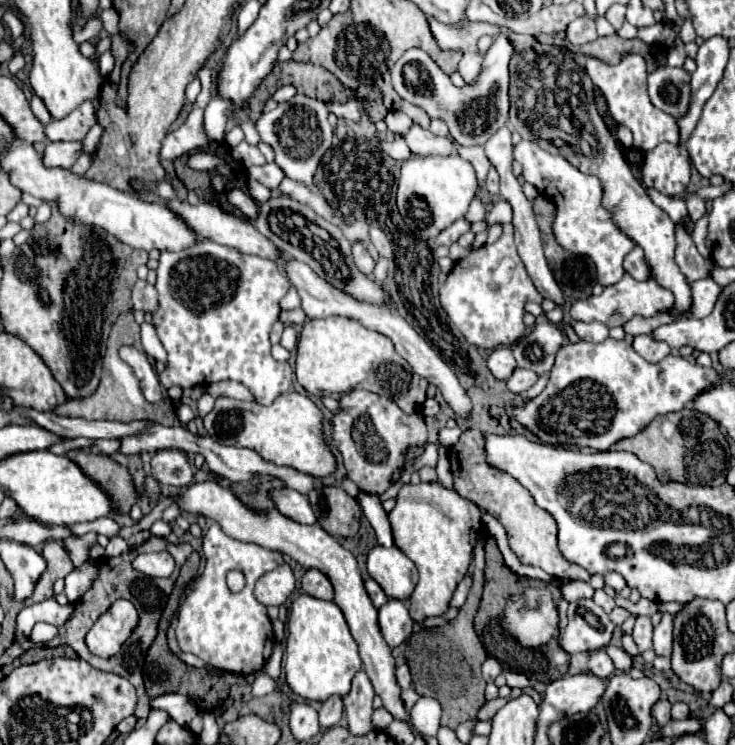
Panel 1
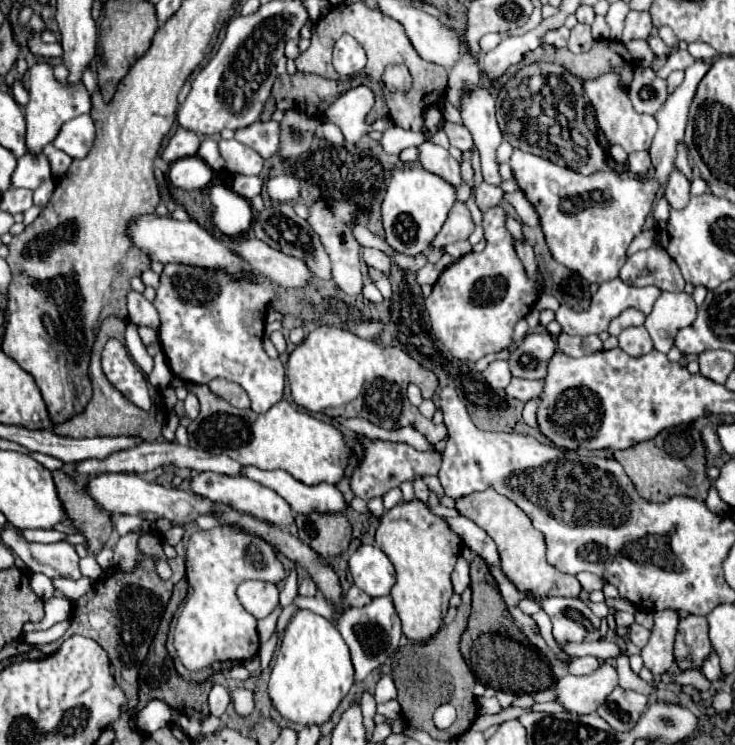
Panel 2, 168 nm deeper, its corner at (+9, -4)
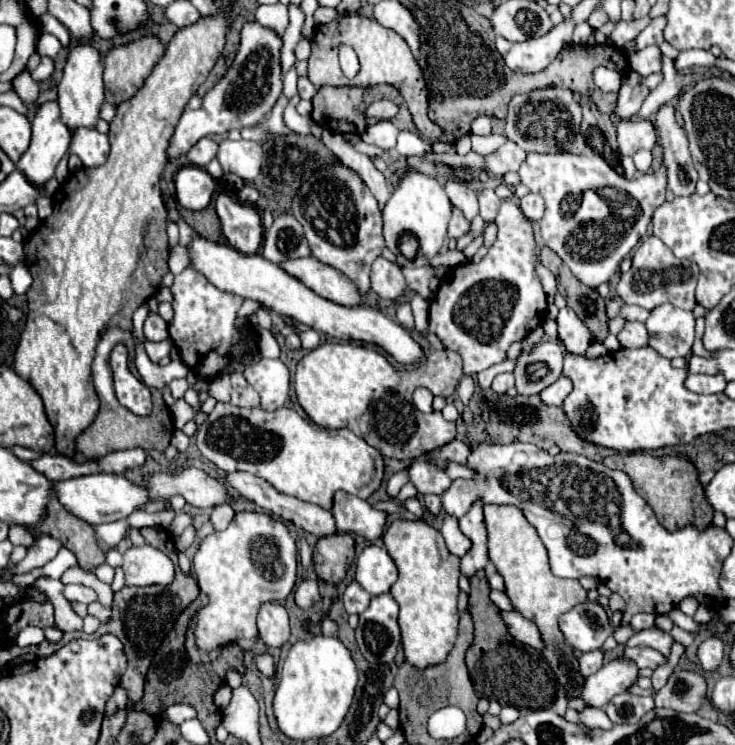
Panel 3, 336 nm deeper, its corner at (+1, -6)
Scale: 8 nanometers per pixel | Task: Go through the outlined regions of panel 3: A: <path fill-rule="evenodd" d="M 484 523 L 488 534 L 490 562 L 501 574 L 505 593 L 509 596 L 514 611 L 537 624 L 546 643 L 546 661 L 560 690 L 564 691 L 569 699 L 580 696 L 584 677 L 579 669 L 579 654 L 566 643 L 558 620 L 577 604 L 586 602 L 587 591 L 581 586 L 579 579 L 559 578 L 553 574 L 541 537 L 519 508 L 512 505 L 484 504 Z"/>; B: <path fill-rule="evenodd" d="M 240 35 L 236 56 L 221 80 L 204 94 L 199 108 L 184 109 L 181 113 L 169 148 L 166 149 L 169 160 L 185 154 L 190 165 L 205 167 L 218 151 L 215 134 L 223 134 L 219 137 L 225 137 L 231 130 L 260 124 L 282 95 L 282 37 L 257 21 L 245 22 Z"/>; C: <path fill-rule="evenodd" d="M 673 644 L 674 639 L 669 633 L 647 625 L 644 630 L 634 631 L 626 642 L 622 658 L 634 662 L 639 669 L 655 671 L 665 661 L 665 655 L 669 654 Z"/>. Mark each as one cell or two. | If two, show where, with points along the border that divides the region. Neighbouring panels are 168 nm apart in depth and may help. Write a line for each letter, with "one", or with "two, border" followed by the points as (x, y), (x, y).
A: one
B: two, border (214, 138), (211, 136), (201, 137), (186, 154)
C: two, border (625, 645), (650, 647), (664, 655)

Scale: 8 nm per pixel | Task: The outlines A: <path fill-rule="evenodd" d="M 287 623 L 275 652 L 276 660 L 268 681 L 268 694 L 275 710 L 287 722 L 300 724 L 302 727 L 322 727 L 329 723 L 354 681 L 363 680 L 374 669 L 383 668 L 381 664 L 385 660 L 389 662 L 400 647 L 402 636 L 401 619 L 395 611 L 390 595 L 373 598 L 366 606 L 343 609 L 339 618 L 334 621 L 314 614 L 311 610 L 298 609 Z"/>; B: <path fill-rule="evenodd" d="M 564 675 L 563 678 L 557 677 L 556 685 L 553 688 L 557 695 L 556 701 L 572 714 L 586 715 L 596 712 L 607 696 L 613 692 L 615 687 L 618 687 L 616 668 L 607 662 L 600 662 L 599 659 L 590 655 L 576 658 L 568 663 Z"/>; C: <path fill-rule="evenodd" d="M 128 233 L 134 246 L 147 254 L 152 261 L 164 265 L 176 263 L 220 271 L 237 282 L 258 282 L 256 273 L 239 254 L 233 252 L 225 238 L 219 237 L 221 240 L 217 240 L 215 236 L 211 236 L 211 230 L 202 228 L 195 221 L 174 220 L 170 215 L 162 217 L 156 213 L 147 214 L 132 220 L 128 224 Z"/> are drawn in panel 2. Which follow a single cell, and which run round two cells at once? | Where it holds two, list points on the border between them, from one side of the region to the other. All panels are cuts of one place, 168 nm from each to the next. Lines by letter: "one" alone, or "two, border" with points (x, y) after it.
A: two, border (332, 621), (332, 625), (349, 650), (350, 660), (354, 669), (353, 677), (355, 679)
B: two, border (601, 662), (590, 673), (575, 675), (566, 672)
C: one

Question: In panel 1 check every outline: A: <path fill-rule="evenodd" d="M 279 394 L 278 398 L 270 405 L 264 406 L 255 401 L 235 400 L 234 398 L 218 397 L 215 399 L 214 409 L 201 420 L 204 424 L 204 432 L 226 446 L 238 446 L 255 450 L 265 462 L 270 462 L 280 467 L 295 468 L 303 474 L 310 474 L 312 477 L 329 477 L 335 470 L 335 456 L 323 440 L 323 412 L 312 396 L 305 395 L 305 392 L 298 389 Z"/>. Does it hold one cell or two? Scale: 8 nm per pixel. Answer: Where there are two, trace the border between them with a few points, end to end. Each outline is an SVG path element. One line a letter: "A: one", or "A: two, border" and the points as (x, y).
A: one

